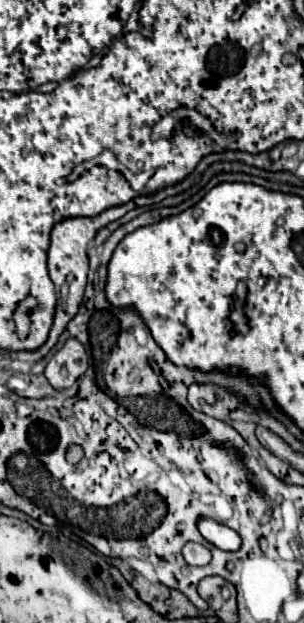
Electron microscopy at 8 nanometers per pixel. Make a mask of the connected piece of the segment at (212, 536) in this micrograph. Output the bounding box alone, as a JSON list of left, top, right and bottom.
[198,519,242,551]

